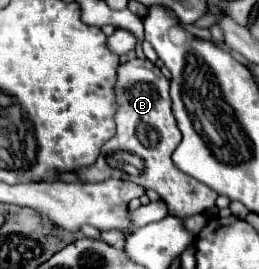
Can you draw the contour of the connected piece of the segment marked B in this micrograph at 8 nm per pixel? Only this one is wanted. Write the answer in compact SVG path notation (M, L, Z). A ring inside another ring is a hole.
M138 57L138 59L130 59L126 63L120 63L118 71L116 71L116 105L118 105L118 111L114 115L116 135L112 137L112 141L104 143L102 153L94 165L82 167L74 173L80 183L100 183L104 179L126 179L136 185L142 185L144 189L154 189L160 195L160 199L168 205L170 215L184 219L184 217L190 217L196 213L204 213L208 207L214 205L218 195L208 185L204 185L204 183L196 181L194 177L188 177L186 173L176 169L176 165L172 163L172 153L180 143L180 129L178 129L176 117L172 115L172 99L170 99L168 87L170 87L170 81L160 73L160 69L152 61Z

